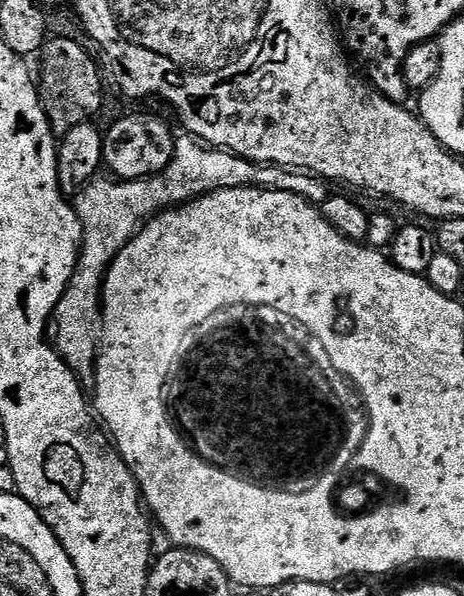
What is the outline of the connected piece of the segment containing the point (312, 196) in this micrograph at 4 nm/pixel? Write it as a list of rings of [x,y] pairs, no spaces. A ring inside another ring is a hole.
[[[193,136],[185,137],[177,139],[170,166],[157,176],[139,181],[99,176],[76,195],[78,219],[82,225],[82,250],[78,253],[72,280],[60,304],[56,304],[52,319],[52,345],[76,375],[90,376],[94,372],[100,349],[102,283],[106,280],[106,272],[115,256],[130,243],[147,220],[167,208],[211,194],[213,190],[228,188],[255,186],[261,190],[292,192],[296,196],[304,196],[304,200],[319,208],[330,198],[327,183],[309,172],[253,162],[230,150],[219,150]]]

